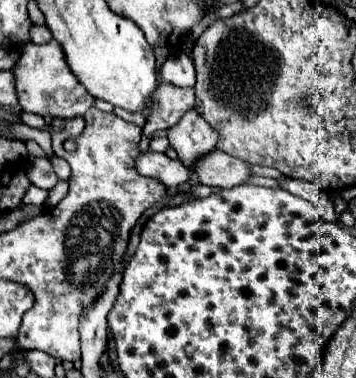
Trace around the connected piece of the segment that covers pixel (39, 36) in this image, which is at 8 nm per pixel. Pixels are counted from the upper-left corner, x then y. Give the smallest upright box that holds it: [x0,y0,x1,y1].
[31,24,51,44]

